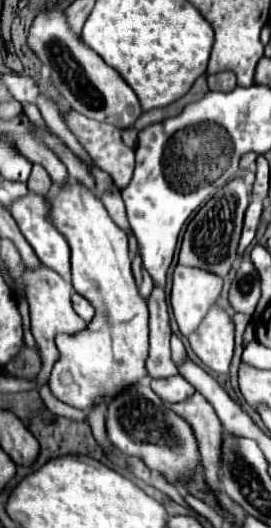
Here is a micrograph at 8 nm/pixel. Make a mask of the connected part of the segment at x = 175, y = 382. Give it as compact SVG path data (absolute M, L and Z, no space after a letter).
M171 376L171 378L157 378L157 380L151 380L151 390L163 400L163 402L181 402L185 398L189 398L195 388L183 378L183 376Z

